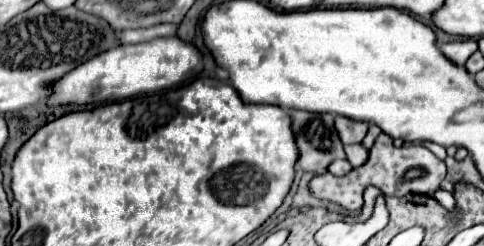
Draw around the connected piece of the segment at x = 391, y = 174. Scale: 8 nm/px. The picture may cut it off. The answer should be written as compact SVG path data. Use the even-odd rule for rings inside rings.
M380 134L370 150L368 160L352 168L352 172L344 176L332 176L330 172L320 172L308 182L308 190L314 198L332 202L336 206L342 206L348 212L362 210L362 194L366 186L380 188L382 196L404 196L410 192L416 194L434 194L436 188L440 188L440 182L446 176L446 166L442 160L438 160L428 148L424 146L408 146L408 148L396 148L392 144L392 138L386 134Z

